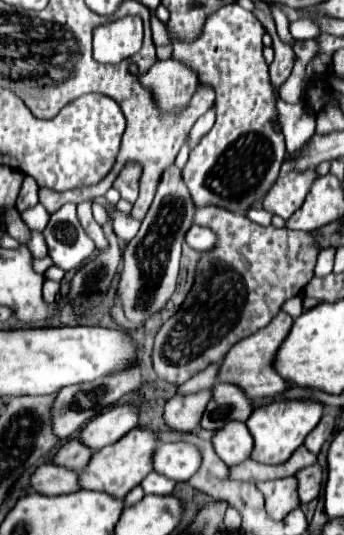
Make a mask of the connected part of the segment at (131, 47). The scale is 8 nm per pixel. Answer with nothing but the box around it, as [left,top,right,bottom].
[94,16,143,64]

